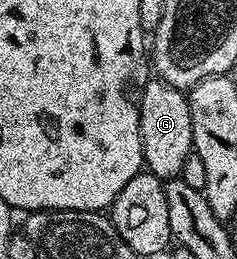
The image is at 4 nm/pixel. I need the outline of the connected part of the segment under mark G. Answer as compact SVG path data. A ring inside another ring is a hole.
M148 80L139 100L139 130L146 172L164 179L178 178L185 167L185 159L189 159L193 151L188 94L164 81Z

